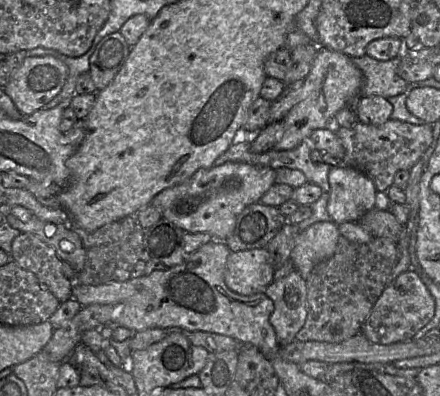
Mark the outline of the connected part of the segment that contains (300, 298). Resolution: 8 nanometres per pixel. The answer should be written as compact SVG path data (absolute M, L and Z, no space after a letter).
M294 269L289 275L273 280L264 293L274 304L270 324L275 331L277 343L279 346L286 346L295 340L305 323L306 281Z

